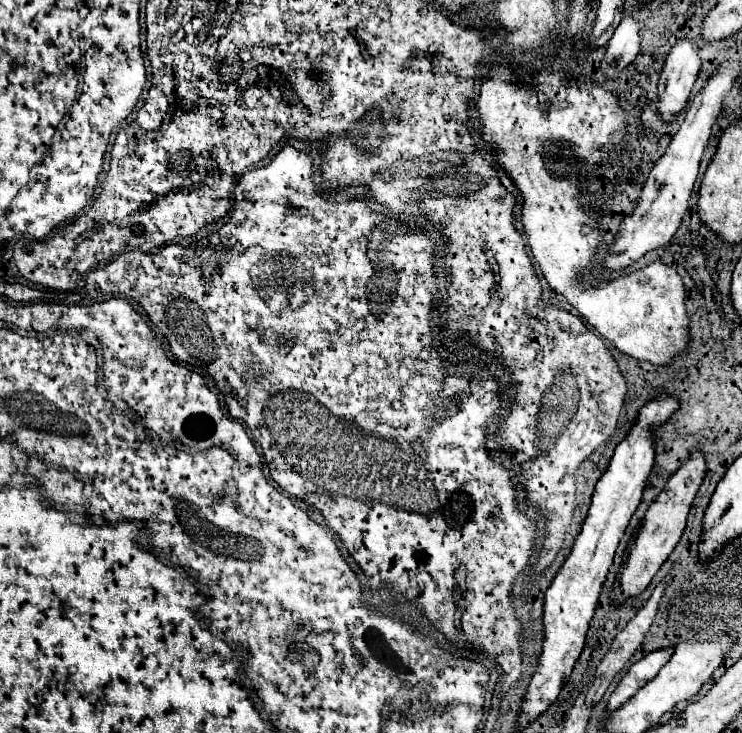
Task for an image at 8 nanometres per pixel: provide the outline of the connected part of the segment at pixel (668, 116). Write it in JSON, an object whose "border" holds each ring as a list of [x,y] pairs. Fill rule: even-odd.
{"border":[[[681,38],[671,48],[659,78],[659,112],[665,122],[673,120],[689,100],[691,88],[701,70],[699,48],[693,40]]]}

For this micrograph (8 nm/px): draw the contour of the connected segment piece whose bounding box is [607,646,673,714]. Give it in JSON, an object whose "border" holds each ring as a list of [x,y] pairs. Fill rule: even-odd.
{"border":[[[673,646],[649,652],[645,654],[645,658],[635,662],[629,668],[629,672],[623,676],[623,680],[619,682],[615,692],[611,694],[609,704],[607,704],[607,714],[613,714],[619,706],[623,706],[629,698],[633,698],[639,688],[643,688],[649,680],[653,680],[657,672],[669,662],[671,656],[673,656]]]}

